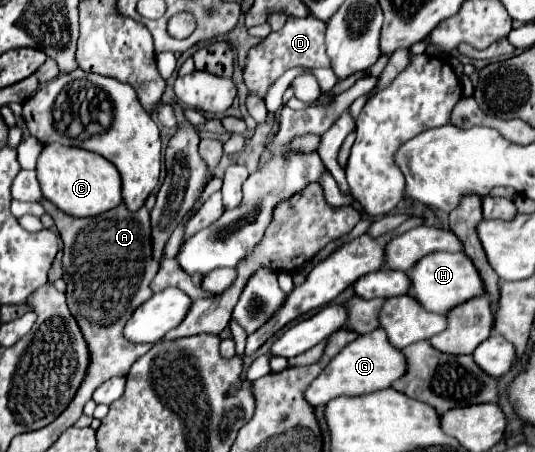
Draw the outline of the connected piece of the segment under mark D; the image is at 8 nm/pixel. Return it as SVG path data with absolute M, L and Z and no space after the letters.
M288 18L286 26L278 32L270 32L260 44L252 46L246 56L246 66L244 66L244 82L248 90L256 94L266 94L268 86L284 74L288 68L294 66L330 66L330 60L324 50L324 30L326 22L322 20L302 20L302 18Z

